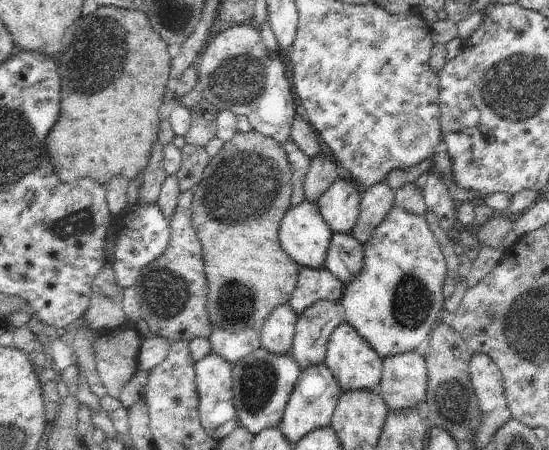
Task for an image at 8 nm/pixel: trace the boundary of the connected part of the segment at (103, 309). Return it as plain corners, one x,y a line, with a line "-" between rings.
105,262
93,280
89,307
84,315
85,325
92,331
113,331
128,322
123,311
123,292
115,279
110,262

